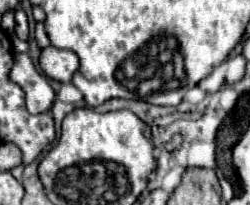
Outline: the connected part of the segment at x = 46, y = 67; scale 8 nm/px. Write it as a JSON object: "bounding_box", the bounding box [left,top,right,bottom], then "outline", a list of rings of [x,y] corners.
{"bounding_box":[40,45,78,83],"outline":[[[50,45],[50,47],[42,49],[40,67],[48,77],[52,77],[60,83],[70,83],[72,75],[78,69],[78,57],[76,57],[76,53],[72,53],[68,49],[58,49],[58,47]]]}

